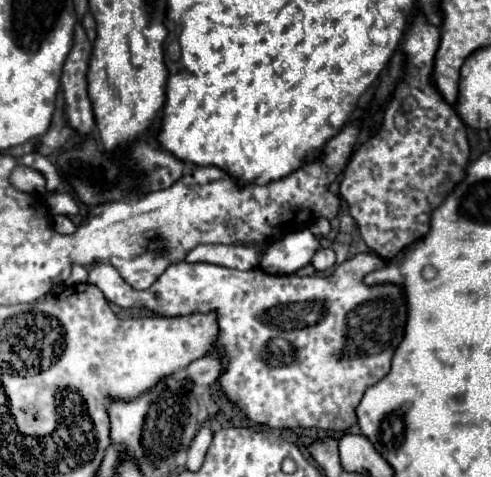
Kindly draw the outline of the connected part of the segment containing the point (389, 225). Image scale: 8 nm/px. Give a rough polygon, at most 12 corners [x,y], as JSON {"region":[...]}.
{"region":[[410,18],[406,80],[340,194],[384,260],[466,178],[466,126],[432,82],[440,28]]}

